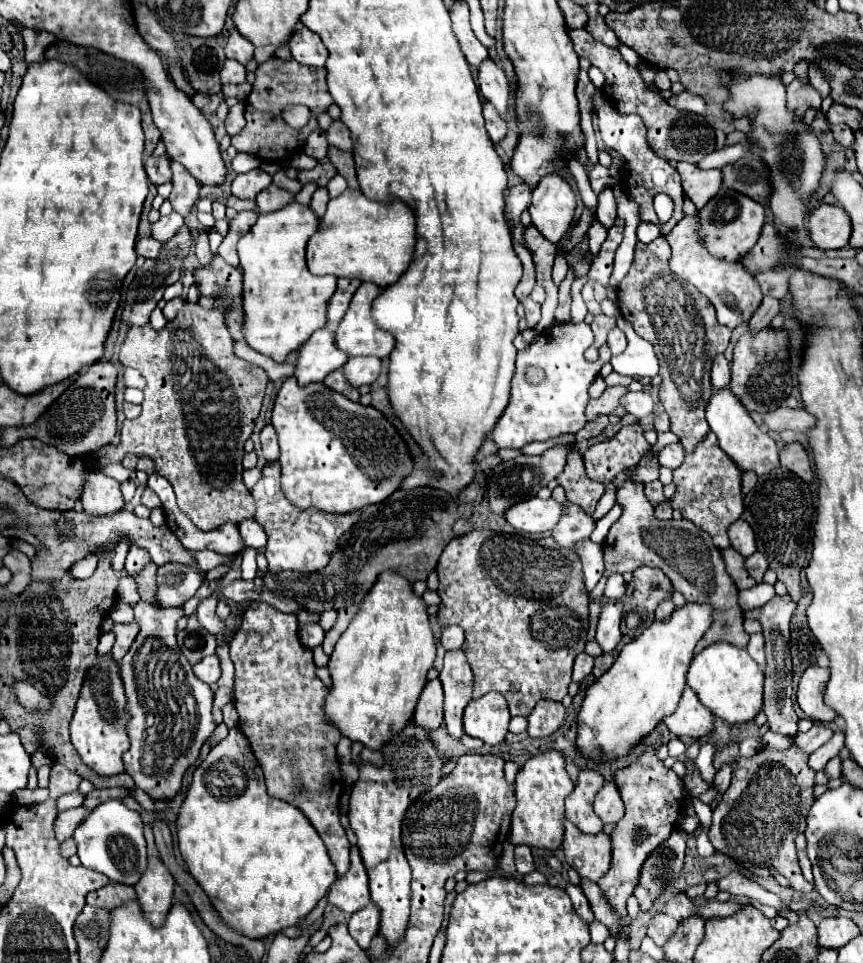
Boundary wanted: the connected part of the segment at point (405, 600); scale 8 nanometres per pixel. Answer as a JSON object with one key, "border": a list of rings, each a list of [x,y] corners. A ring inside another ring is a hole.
{"border":[[[390,572],[382,574],[376,582],[376,588],[372,588],[364,598],[360,612],[354,616],[348,630],[336,642],[336,648],[330,656],[328,670],[332,686],[324,700],[324,718],[352,742],[360,742],[370,750],[382,750],[392,736],[400,734],[402,728],[412,722],[418,698],[426,686],[426,674],[432,668],[434,658],[436,646],[424,600],[414,596],[404,578]]]}

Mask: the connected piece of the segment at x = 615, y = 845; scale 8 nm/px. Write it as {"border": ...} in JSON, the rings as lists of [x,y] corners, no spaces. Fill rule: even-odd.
{"border":[[[646,748],[646,752],[628,768],[618,770],[616,774],[616,786],[620,790],[620,796],[626,804],[624,818],[616,824],[616,830],[612,832],[612,870],[598,882],[604,898],[608,904],[616,910],[620,916],[620,930],[616,934],[610,934],[614,940],[622,940],[630,934],[630,916],[626,912],[626,900],[634,892],[638,884],[638,870],[642,870],[644,860],[648,854],[668,838],[670,834],[670,806],[674,800],[678,802],[678,808],[682,808],[682,784],[676,776],[676,772],[664,768],[664,762],[658,760],[654,748]]]}

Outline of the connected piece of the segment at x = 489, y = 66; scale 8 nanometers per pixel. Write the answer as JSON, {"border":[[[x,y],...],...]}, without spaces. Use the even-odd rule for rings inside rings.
{"border":[[[486,58],[480,68],[478,68],[478,86],[482,96],[492,102],[492,106],[496,106],[496,110],[506,116],[506,106],[508,106],[508,80],[504,76],[504,70],[492,60]]]}

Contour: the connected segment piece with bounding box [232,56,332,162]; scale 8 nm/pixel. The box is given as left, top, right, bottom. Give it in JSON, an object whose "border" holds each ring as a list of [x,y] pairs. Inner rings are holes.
{"border":[[[272,56],[256,70],[252,92],[246,98],[246,126],[240,134],[232,136],[232,146],[240,152],[256,154],[262,162],[286,162],[300,150],[308,134],[318,126],[316,116],[326,112],[330,104],[332,96],[326,86],[326,68],[312,68],[298,64],[296,60],[280,60]],[[286,104],[306,104],[310,108],[310,120],[304,128],[290,128],[282,120],[280,112]]]}

